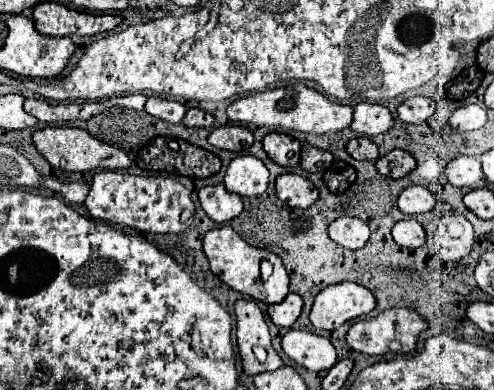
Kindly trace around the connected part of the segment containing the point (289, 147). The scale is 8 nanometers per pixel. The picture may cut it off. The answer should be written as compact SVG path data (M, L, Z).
M266 134L264 136L264 150L268 154L268 158L280 166L298 166L300 164L300 148L302 144L288 136L288 134Z

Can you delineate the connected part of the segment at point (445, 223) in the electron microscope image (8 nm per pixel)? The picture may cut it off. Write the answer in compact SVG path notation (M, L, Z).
M446 212L438 220L434 234L434 246L442 260L460 260L470 254L474 244L472 224L456 212Z

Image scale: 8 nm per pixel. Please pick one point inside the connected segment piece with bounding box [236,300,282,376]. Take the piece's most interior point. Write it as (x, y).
(252, 329)

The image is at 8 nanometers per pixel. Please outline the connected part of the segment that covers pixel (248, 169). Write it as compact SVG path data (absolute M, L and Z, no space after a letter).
M236 156L228 166L224 186L238 196L260 196L268 188L268 168L256 156Z

